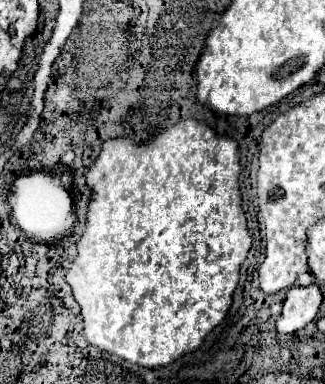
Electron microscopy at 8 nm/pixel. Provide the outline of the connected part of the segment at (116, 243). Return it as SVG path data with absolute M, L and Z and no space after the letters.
M186 118L166 130L160 130L148 142L136 142L130 136L120 136L120 138L106 140L102 144L102 152L86 172L86 184L92 190L92 198L86 214L86 230L76 240L78 256L72 262L72 266L66 270L66 282L72 286L74 298L82 308L84 334L92 346L102 348L134 364L140 364L146 368L158 368L174 362L178 356L190 350L196 350L204 340L204 336L208 336L208 332L226 318L226 312L232 304L232 292L240 278L240 264L248 256L250 242L252 242L246 226L246 216L242 210L238 178L240 178L238 142L230 136L218 136L206 122L200 122L194 118Z

